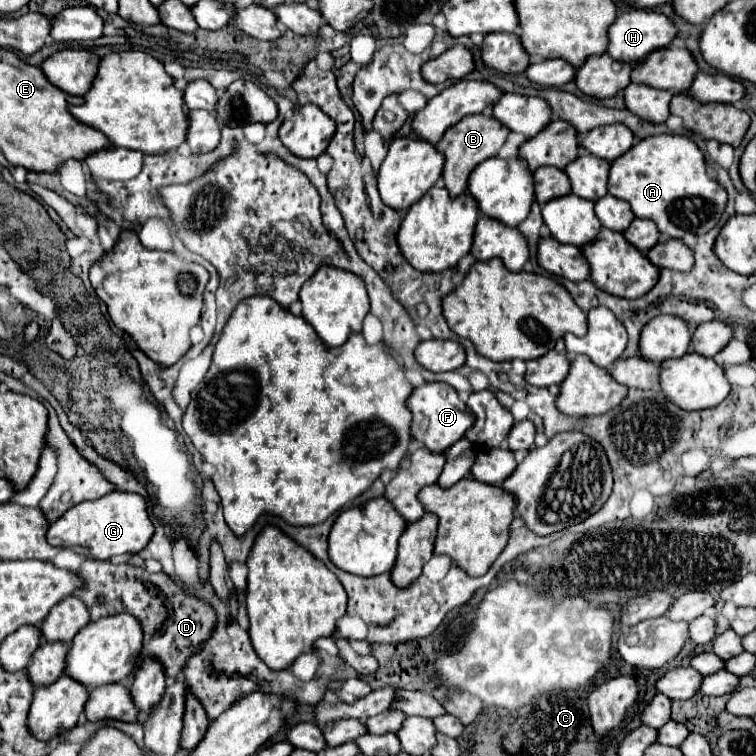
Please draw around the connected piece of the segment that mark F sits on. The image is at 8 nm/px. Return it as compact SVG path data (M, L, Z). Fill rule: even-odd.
M426 383L416 387L408 399L408 409L412 411L412 437L422 441L430 451L446 451L452 443L456 443L474 423L472 409L458 397L458 391L448 383ZM424 421L424 429L422 429Z

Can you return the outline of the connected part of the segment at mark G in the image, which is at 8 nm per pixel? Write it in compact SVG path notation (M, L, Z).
M112 491L100 499L84 501L72 507L60 521L48 529L50 545L62 545L90 559L110 559L122 553L140 553L152 539L154 525L146 511L146 501L138 493Z

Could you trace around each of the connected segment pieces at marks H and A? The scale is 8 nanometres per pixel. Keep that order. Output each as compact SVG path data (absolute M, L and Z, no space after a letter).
M632 9L632 11L618 15L618 19L612 23L608 35L610 35L608 53L612 57L616 57L618 61L640 61L648 53L668 47L678 37L678 29L672 23L672 19L668 19L662 13L646 11L646 9Z
M652 135L638 141L632 149L628 149L628 153L620 155L612 163L608 191L618 199L628 201L636 217L656 221L660 233L674 239L682 239L686 233L694 233L694 235L708 233L720 221L728 203L726 189L718 181L706 175L704 153L698 149L698 145L692 139L684 135Z

